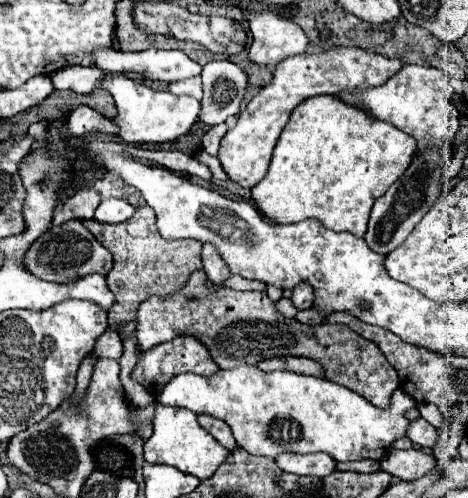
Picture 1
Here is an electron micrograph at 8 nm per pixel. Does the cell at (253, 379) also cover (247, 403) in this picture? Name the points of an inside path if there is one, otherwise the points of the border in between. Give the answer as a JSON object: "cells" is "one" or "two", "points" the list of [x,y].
{"cells":"one","points":[[252,388]]}

